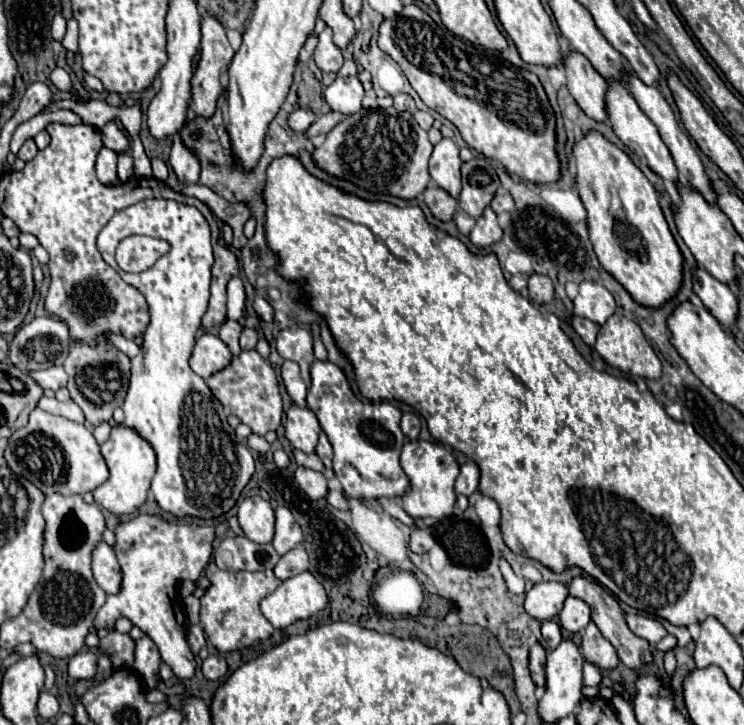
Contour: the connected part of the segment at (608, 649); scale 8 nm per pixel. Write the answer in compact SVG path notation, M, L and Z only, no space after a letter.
M590 622L582 632L582 654L588 662L592 662L598 668L616 668L618 666L618 654L614 646L600 634L594 622Z

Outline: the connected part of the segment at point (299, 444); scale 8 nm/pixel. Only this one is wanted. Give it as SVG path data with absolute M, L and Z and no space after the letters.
M292 406L286 412L286 438L292 442L294 448L302 450L304 454L312 454L318 444L320 424L312 410Z

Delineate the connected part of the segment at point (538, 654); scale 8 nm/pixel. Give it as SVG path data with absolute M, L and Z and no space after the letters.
M536 642L534 646L530 646L530 676L538 686L544 686L544 666L546 666L546 650L540 642Z

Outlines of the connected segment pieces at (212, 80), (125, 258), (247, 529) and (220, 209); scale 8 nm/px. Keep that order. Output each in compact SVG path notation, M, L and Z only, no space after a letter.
M204 14L202 16L202 58L200 58L200 64L198 64L198 70L192 78L192 88L190 88L190 104L188 104L188 120L194 120L196 116L202 116L202 118L210 118L214 116L214 110L216 110L216 102L224 90L222 86L222 72L224 68L232 62L234 58L234 50L226 38L226 30L224 26L214 20L214 16L210 14Z
M128 236L116 248L116 262L124 272L148 270L160 256L168 254L170 244L152 236Z
M260 496L246 498L238 504L238 522L246 538L268 544L274 538L274 510Z
M190 184L186 186L188 196L196 196L198 200L202 200L204 204L208 204L208 208L224 222L228 222L234 230L234 240L232 246L234 248L242 248L246 244L246 236L244 236L244 224L246 220L252 216L252 210L248 208L246 202L228 202L224 198L218 198L210 188L206 186L198 186L198 184Z

